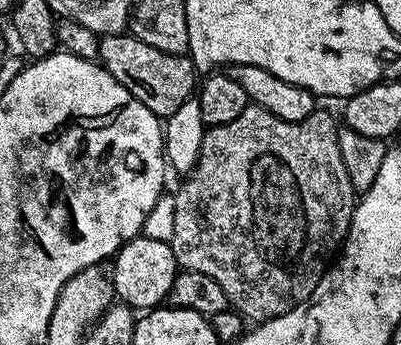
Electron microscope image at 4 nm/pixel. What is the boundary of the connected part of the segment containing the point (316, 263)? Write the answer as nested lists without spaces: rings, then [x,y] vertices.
[[[248,106],[244,113],[240,113],[240,117],[236,117],[236,121],[228,121],[228,125],[205,128],[200,145],[200,158],[194,170],[189,172],[187,179],[190,180],[179,191],[173,192],[176,201],[176,221],[169,245],[179,268],[196,273],[208,273],[208,277],[212,277],[212,281],[216,281],[216,285],[224,289],[230,307],[239,311],[242,318],[247,321],[275,319],[304,302],[326,274],[328,264],[335,258],[336,252],[350,232],[350,222],[354,219],[356,206],[356,192],[348,177],[348,169],[344,169],[344,157],[340,157],[338,128],[336,119],[334,123],[333,117],[322,109],[315,109],[311,115],[304,117],[304,121],[280,121],[280,117],[268,113],[268,109]]]

